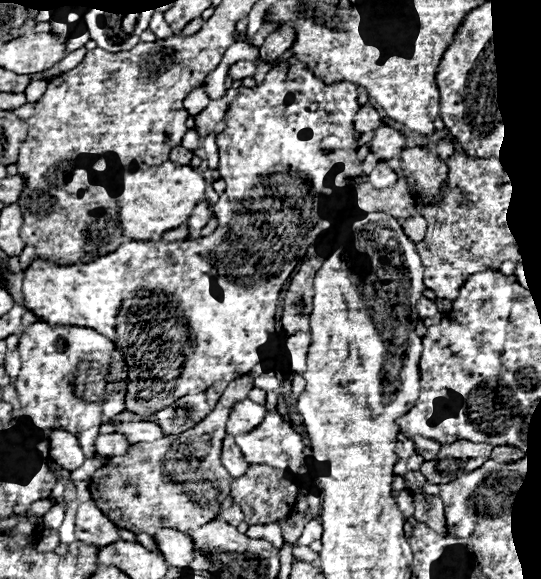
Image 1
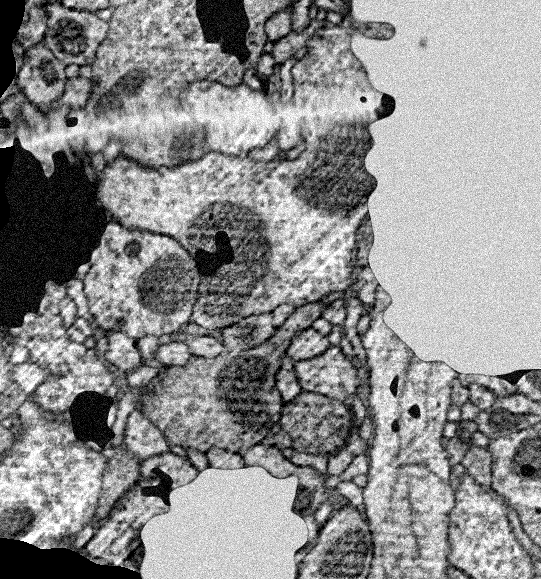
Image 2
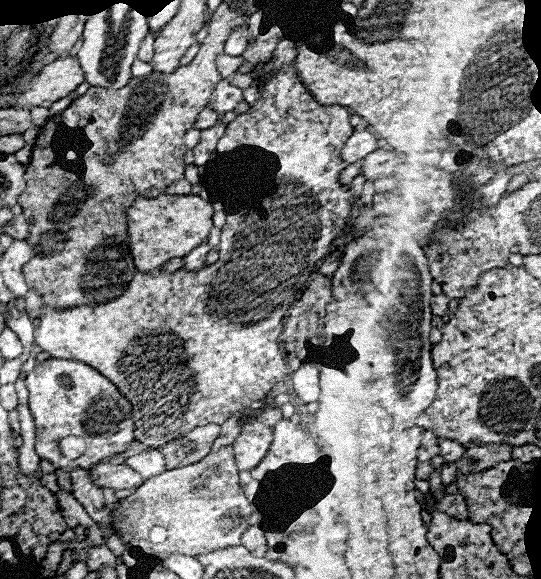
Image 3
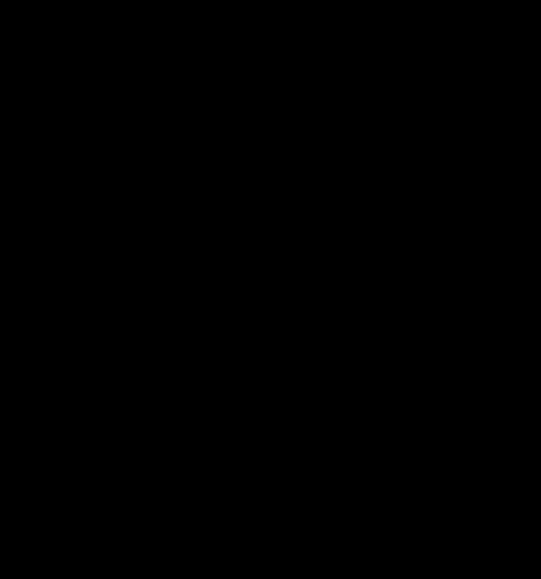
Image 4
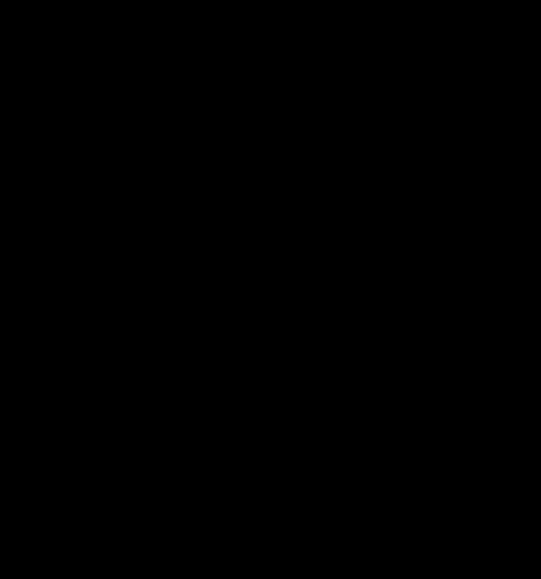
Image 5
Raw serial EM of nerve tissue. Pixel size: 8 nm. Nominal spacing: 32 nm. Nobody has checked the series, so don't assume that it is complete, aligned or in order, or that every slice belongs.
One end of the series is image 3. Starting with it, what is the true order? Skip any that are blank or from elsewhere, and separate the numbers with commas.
3, 1, 2

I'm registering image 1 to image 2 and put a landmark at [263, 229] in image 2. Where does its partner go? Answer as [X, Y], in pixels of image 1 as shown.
[186, 308]

